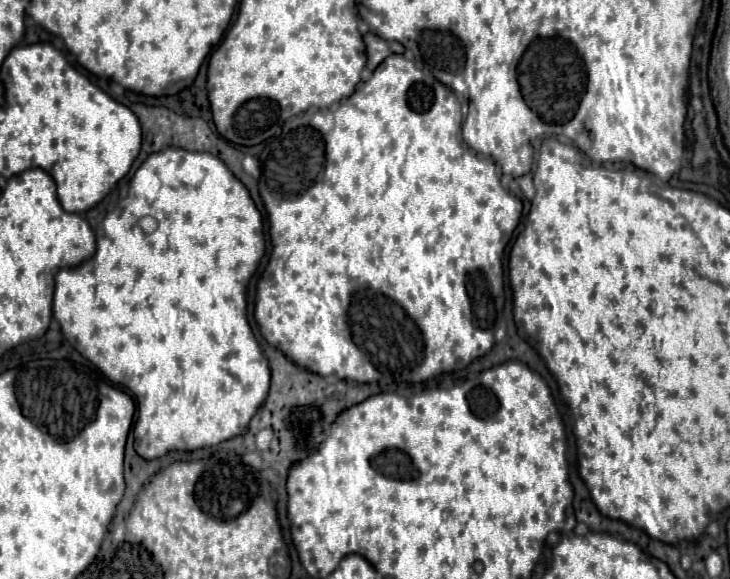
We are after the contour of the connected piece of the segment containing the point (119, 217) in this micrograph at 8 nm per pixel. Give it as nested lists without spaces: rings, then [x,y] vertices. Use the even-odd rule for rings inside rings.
[[[169,147],[165,151],[153,153],[133,175],[129,183],[127,197],[119,203],[119,207],[109,213],[103,219],[101,229],[97,229],[97,251],[93,259],[73,267],[73,269],[61,269],[54,281],[53,318],[61,323],[61,331],[65,339],[83,355],[87,357],[97,369],[103,371],[103,375],[125,389],[129,389],[137,401],[137,423],[133,429],[135,435],[135,451],[143,459],[157,459],[171,451],[195,451],[219,445],[227,439],[245,435],[249,429],[249,421],[257,413],[257,409],[263,405],[267,393],[269,393],[269,379],[271,369],[269,361],[263,355],[251,325],[247,321],[247,297],[245,289],[249,279],[259,267],[259,261],[265,257],[265,239],[263,239],[263,221],[261,213],[257,211],[247,187],[225,167],[225,163],[211,155],[211,153],[199,153],[199,151],[185,151]],[[143,217],[155,217],[157,229],[153,233],[145,233],[139,225]]]

